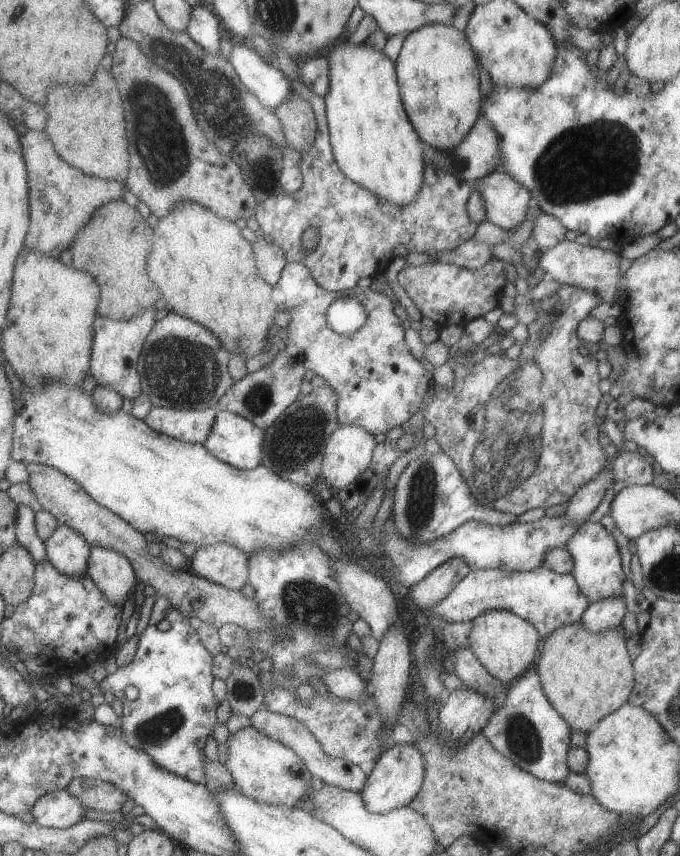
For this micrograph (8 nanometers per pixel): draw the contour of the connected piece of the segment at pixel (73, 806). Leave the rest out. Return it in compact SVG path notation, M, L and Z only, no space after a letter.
M63 789L60 791L51 791L47 794L43 794L36 801L35 804L30 808L29 813L32 816L32 823L37 826L47 828L67 828L73 826L75 822L79 822L86 810L81 808L79 800L73 798L71 794L67 794L67 790Z

